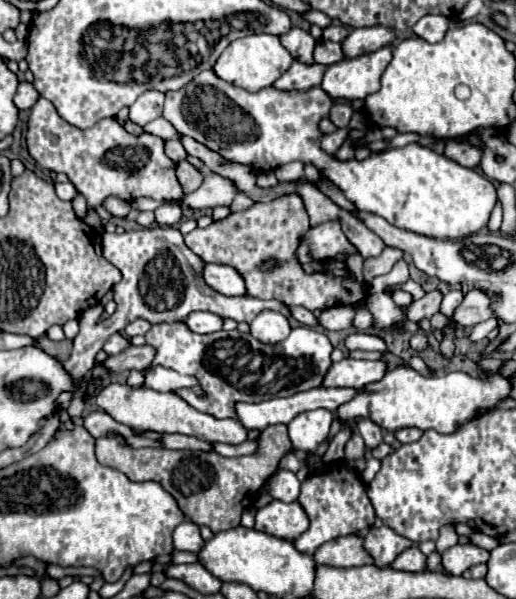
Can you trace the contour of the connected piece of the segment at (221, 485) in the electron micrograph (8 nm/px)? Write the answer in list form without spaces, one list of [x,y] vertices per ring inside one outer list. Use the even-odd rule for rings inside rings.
[[[271,425],[259,437],[255,455],[227,459],[219,453],[205,451],[171,451],[171,449],[133,449],[121,443],[121,435],[101,437],[95,443],[97,461],[115,467],[131,481],[157,481],[179,503],[181,511],[197,525],[207,525],[213,533],[239,525],[241,513],[255,503],[265,481],[275,473],[279,459],[291,451],[287,425]]]

